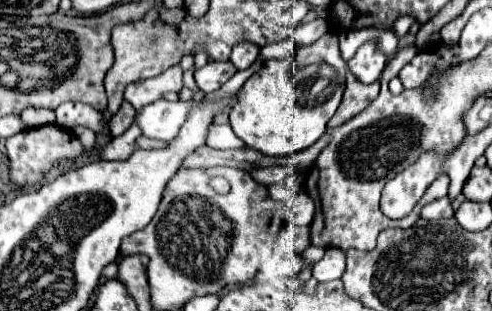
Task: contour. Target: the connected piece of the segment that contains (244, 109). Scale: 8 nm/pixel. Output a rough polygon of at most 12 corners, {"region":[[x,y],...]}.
{"region":[[335,33],[317,39],[329,93],[299,103],[295,65],[279,59],[237,93],[235,135],[271,157],[317,143],[345,91]]}

